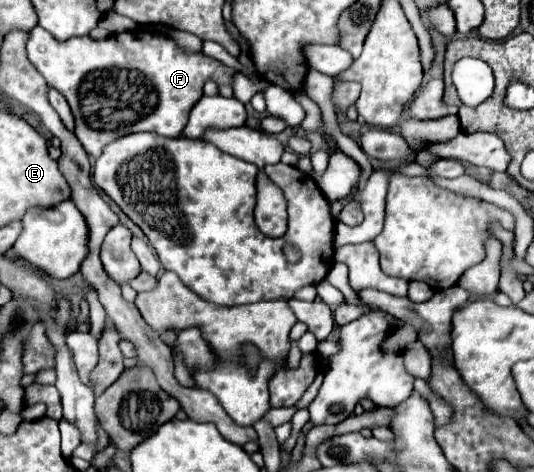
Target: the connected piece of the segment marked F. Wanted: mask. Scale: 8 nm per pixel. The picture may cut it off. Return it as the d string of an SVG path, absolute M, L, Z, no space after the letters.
M36 26L30 30L26 52L28 60L44 76L48 86L56 88L68 100L76 118L74 134L78 140L82 140L84 150L94 158L102 154L102 148L108 142L132 132L156 132L160 136L178 138L188 122L190 110L202 98L202 86L208 80L214 80L218 86L232 84L236 74L234 68L224 66L216 58L204 56L202 52L186 52L170 36L146 28L112 34L106 40L82 36L58 42L54 36L50 36L50 32Z

